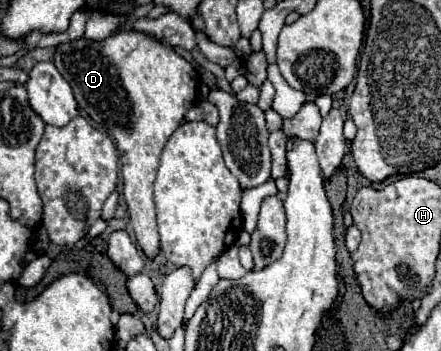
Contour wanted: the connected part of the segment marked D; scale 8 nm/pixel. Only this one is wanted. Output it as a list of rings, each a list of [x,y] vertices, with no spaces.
[[[120,30],[108,36],[102,42],[92,42],[88,38],[80,38],[76,42],[66,42],[56,48],[54,64],[58,72],[70,82],[74,90],[74,98],[78,106],[114,140],[120,152],[122,178],[124,178],[124,200],[128,204],[130,222],[136,234],[136,240],[148,258],[154,258],[160,250],[158,228],[156,228],[156,210],[152,200],[152,184],[156,178],[158,162],[166,140],[172,132],[184,122],[184,112],[192,108],[198,100],[198,72],[186,62],[180,54],[174,52],[168,44],[158,42],[154,36],[136,32],[136,30]]]

